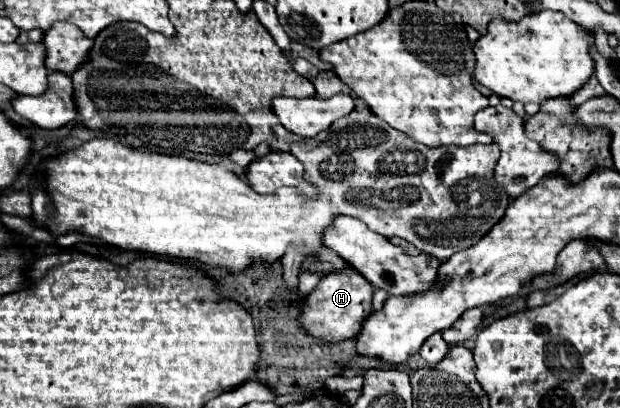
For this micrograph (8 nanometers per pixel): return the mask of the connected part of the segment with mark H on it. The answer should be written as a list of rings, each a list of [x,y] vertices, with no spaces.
[[[343,269],[325,275],[317,283],[317,287],[303,299],[299,325],[303,327],[303,331],[307,331],[307,335],[315,335],[325,343],[339,343],[351,339],[359,333],[363,319],[373,311],[371,295],[373,295],[373,287],[355,269]]]

